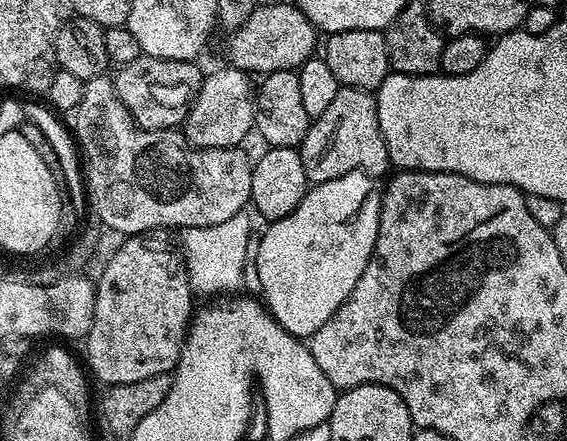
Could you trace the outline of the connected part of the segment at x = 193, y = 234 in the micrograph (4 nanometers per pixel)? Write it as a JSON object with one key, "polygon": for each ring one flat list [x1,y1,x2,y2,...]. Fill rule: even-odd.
{"polygon":[[243,210,214,226,187,228,181,233,180,250,189,275,190,287,197,295,202,297,222,292,232,294,241,289,239,286,244,278,244,270,248,268,252,246,252,222,247,214,249,213]]}

